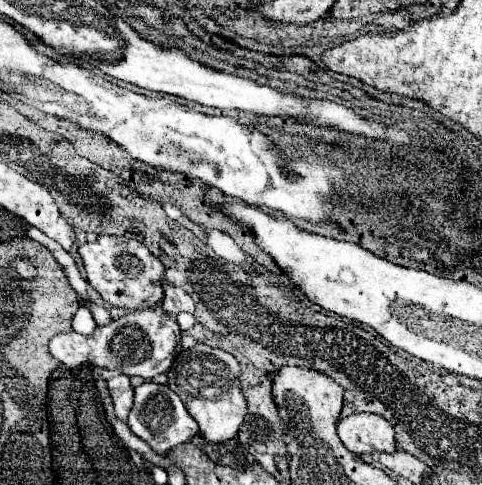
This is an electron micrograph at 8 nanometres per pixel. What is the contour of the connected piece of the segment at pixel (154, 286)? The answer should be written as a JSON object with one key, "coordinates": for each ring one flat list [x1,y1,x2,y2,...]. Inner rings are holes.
{"coordinates":[[99,235,97,241,79,245,79,255,85,263,89,285,109,305,135,309,143,301,157,305,163,299,163,263,157,257,153,257,143,243,119,235]]}

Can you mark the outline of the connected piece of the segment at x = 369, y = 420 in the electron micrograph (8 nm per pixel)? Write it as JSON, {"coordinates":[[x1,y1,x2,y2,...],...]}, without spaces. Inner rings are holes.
{"coordinates":[[355,413,339,419,337,433,343,445,357,455,395,451,393,427,375,413]]}

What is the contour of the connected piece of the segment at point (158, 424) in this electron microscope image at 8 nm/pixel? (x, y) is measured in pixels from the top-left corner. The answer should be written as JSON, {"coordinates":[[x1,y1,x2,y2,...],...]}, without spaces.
{"coordinates":[[143,381,135,387,135,405,129,413,129,429,141,437,157,455,167,455,169,449,187,443,191,437,197,435,199,425,187,413,183,401,177,393,169,389,169,385,159,385,153,381]]}

